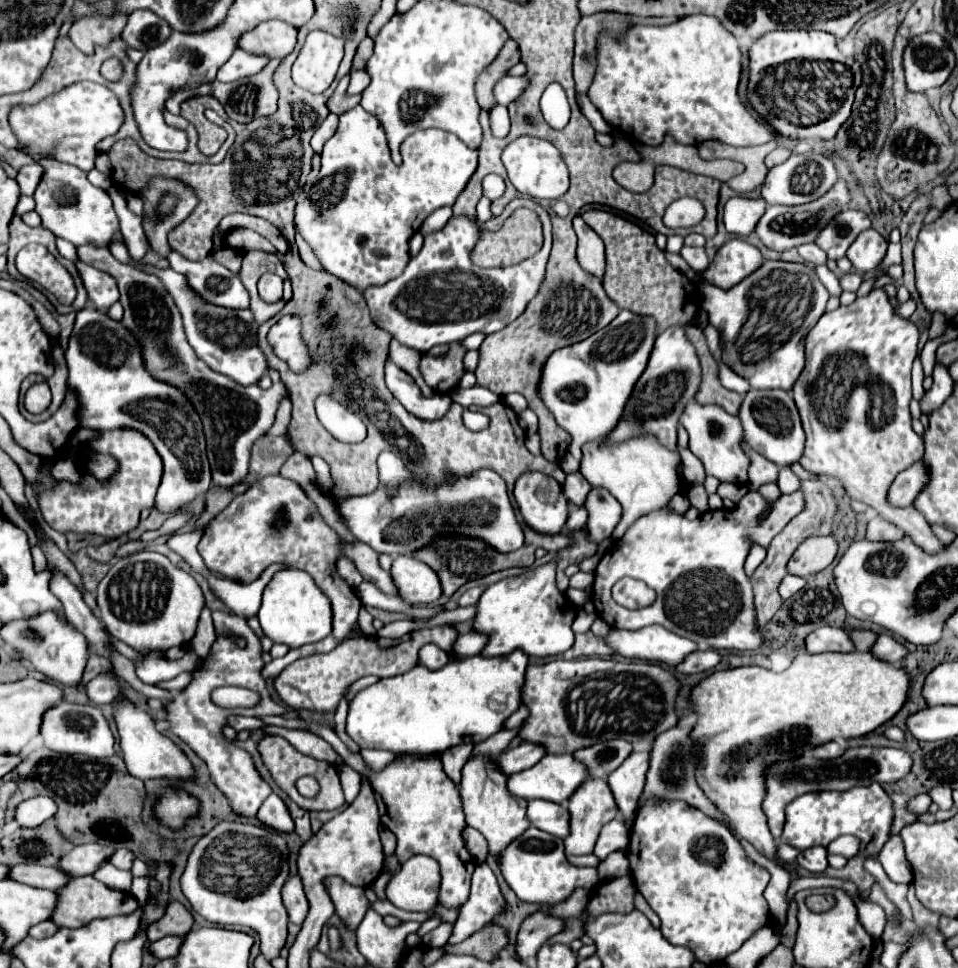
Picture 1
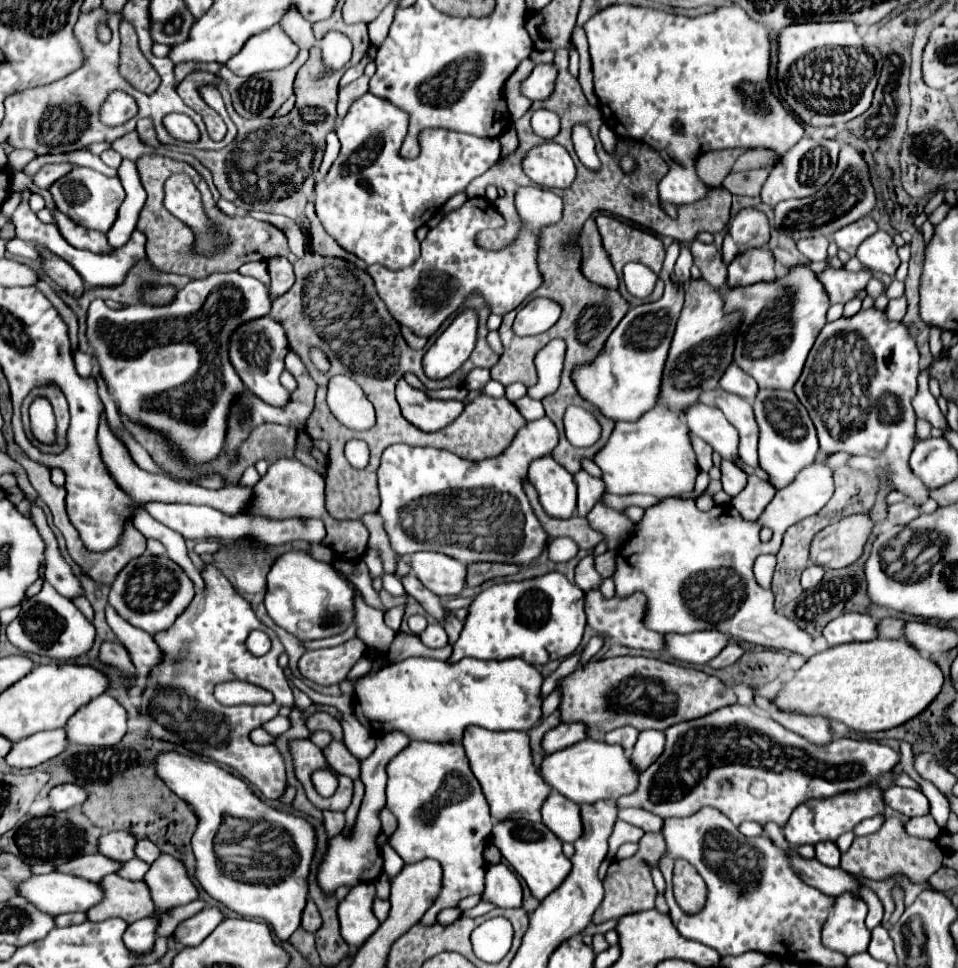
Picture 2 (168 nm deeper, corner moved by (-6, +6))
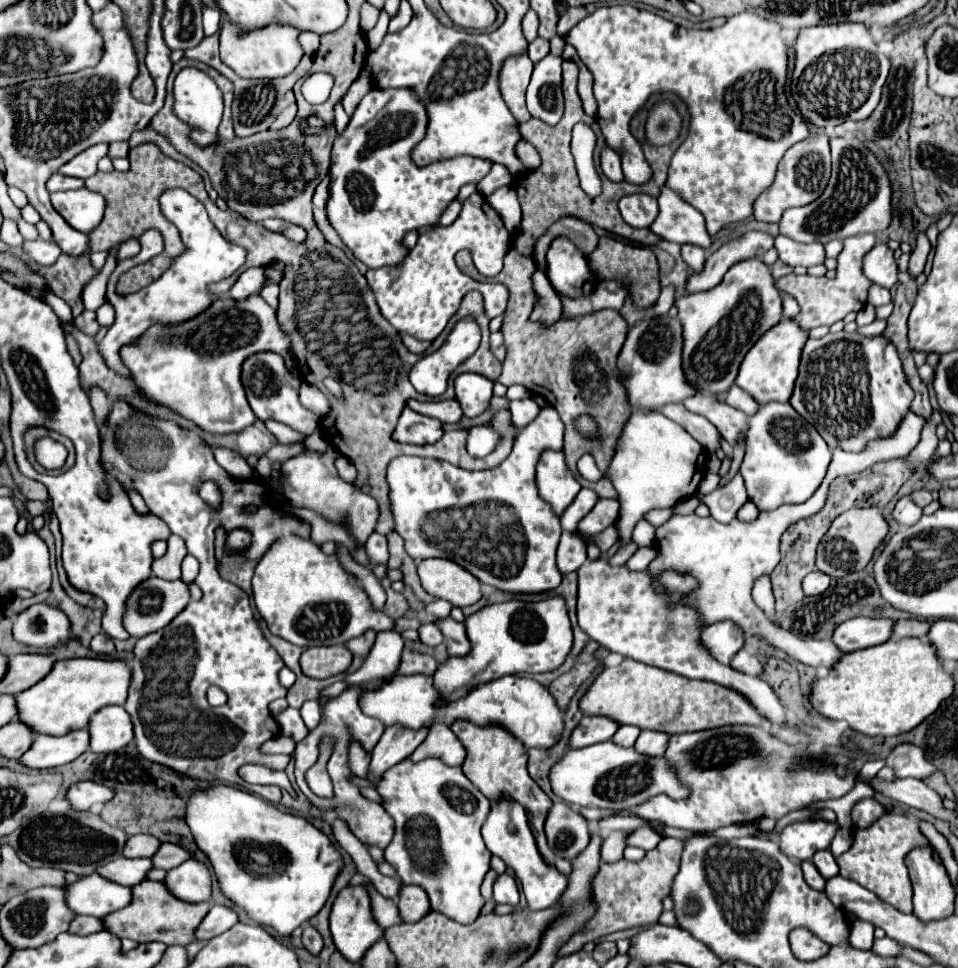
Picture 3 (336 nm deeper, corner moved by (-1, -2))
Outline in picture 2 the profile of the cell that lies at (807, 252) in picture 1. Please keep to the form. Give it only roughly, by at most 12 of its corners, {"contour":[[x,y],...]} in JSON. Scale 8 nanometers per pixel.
{"contour":[[827,238],[797,240],[797,250],[811,262],[827,258]]}

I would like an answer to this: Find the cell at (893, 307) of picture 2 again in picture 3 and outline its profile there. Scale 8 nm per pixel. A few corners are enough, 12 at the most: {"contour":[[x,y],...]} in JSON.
{"contour":[[876,318],[872,324],[858,328],[864,336],[880,336],[886,320]]}

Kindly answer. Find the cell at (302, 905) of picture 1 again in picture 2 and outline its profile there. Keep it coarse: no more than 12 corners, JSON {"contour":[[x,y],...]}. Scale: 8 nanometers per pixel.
{"contour":[[313,900],[303,910],[301,926],[315,934],[321,926],[321,916]]}

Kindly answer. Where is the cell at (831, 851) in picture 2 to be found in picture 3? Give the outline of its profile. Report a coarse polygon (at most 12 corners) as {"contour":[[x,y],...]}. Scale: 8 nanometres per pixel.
{"contour":[[828,850],[816,852],[812,862],[824,878],[838,874],[838,864]]}

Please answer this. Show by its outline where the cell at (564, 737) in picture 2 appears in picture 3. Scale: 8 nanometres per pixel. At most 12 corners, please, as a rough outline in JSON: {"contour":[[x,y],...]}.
{"contour":[[584,716],[574,728],[570,750],[606,742],[618,730],[614,720]]}

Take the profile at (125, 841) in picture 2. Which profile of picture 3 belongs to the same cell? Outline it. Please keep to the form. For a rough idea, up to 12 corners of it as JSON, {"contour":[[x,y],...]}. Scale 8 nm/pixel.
{"contour":[[148,834],[128,836],[124,858],[150,858],[160,842]]}

